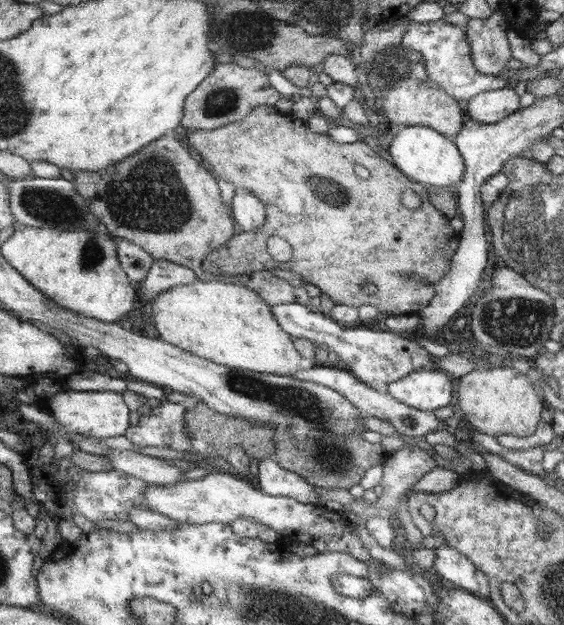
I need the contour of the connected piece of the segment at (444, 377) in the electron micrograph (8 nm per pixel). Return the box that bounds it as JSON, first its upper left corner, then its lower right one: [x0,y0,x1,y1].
[381,368,454,412]

